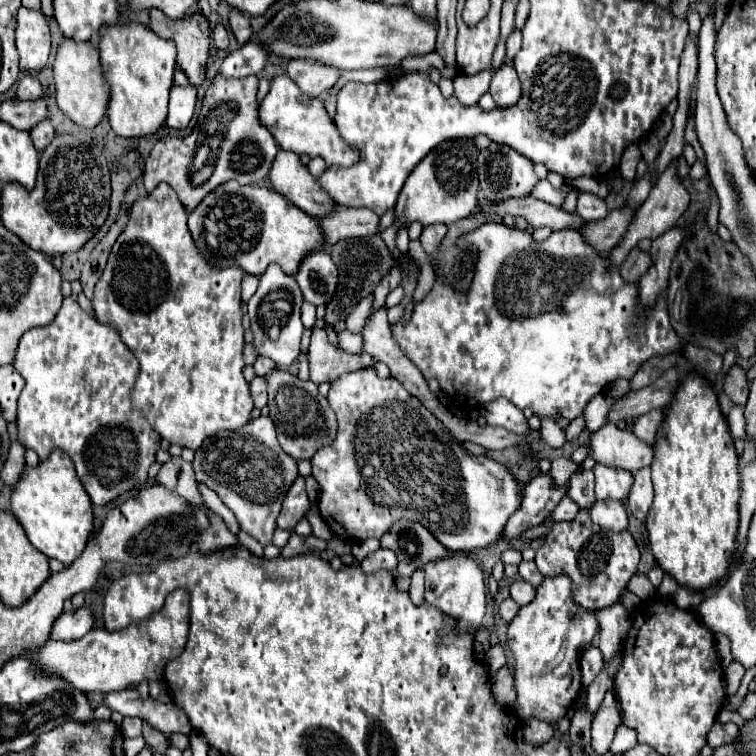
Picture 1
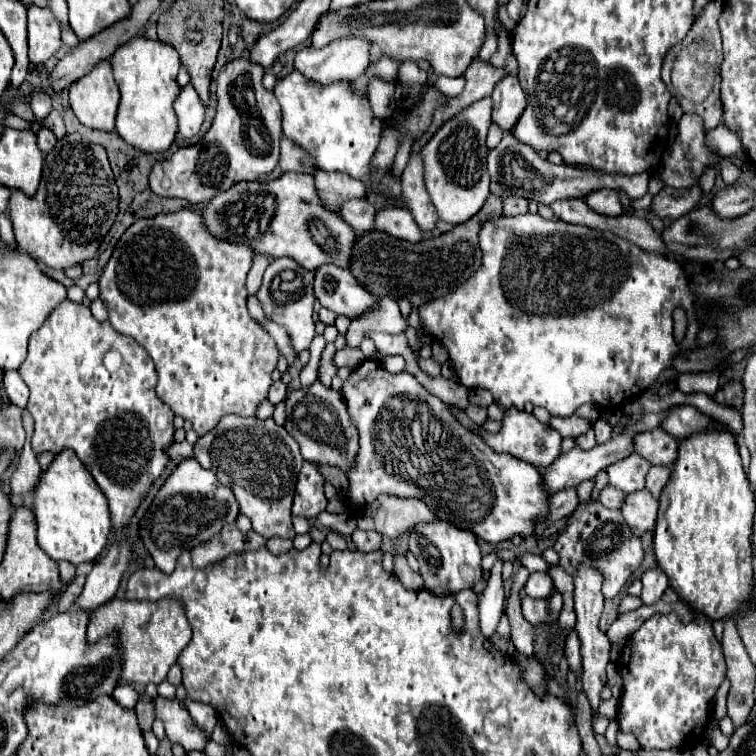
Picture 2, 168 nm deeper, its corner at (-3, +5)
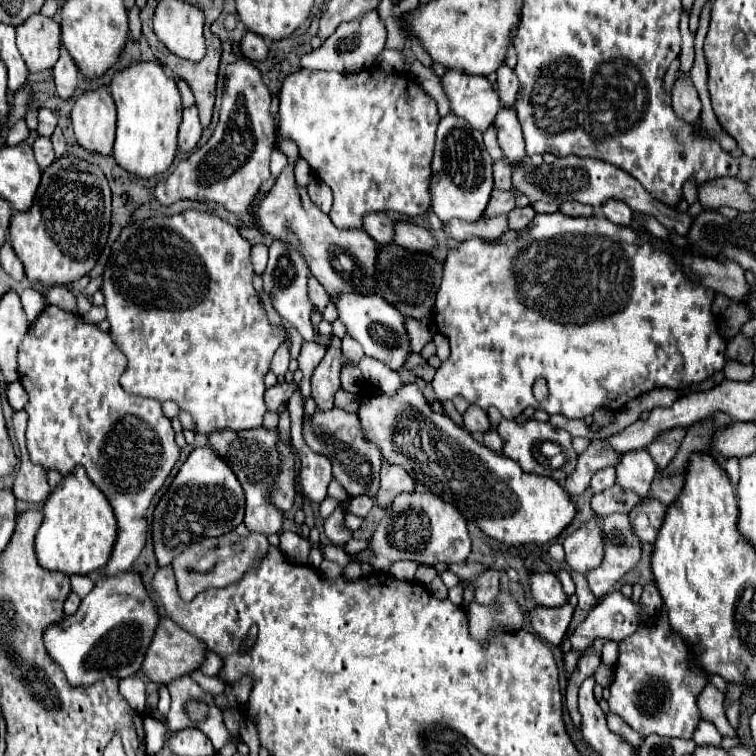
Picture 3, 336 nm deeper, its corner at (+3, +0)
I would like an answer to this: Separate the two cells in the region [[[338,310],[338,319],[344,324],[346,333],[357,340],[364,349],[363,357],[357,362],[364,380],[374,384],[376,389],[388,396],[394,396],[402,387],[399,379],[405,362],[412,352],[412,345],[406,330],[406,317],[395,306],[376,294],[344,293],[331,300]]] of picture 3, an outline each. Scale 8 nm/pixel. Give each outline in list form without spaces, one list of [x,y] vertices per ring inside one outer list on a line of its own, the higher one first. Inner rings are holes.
[[[344,293],[331,301],[337,307],[338,319],[344,324],[346,333],[359,342],[364,355],[378,359],[391,370],[404,371],[412,345],[406,330],[406,317],[395,306],[376,294]]]
[[[364,355],[356,364],[363,374],[364,380],[370,384],[374,384],[376,389],[385,393],[388,396],[394,396],[402,387],[404,379],[399,379],[402,376],[401,372],[389,369],[385,364],[382,364],[378,359]]]

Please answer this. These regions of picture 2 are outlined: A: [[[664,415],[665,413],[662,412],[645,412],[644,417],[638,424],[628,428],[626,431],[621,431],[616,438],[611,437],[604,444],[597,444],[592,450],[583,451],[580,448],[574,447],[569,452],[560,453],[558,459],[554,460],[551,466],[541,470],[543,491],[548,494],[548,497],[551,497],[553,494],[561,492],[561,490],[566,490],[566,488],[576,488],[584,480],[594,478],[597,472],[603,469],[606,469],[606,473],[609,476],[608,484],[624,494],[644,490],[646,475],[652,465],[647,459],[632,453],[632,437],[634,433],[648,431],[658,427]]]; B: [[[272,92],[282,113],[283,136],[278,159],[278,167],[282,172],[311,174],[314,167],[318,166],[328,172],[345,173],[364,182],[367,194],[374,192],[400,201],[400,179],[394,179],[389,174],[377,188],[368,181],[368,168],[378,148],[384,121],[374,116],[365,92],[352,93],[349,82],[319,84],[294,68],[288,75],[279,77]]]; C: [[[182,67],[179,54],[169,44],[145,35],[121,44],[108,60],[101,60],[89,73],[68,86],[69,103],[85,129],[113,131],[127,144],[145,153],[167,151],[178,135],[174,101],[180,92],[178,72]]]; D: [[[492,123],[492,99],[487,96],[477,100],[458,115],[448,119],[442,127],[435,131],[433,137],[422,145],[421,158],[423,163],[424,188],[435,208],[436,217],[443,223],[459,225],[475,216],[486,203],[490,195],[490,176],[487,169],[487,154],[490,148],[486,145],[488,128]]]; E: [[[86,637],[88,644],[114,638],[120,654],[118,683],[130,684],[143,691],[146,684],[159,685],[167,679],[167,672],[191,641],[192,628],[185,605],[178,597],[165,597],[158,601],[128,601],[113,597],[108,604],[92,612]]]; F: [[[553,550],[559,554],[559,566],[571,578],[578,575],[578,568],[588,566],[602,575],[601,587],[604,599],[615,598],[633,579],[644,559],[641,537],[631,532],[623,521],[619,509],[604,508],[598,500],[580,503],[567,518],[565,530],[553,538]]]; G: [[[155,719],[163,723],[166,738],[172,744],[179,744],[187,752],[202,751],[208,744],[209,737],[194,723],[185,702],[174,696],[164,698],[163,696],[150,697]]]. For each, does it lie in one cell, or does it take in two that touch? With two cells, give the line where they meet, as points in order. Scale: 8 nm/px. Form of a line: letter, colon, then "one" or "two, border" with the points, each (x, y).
A: two, border (631, 453), (614, 461), (605, 468)
B: two, border (283, 135), (299, 145), (317, 165)
C: two, border (110, 59), (109, 63), (119, 90), (115, 128)
D: one
E: one
F: one
G: one

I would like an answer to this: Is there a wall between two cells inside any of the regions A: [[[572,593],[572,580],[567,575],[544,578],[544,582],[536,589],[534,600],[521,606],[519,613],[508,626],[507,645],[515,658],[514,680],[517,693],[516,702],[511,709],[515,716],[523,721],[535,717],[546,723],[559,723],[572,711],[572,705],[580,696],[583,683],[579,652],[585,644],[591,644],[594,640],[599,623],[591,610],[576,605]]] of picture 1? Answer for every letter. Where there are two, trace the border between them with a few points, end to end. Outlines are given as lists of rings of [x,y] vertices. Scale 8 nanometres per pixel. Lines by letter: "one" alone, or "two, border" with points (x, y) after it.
A: one

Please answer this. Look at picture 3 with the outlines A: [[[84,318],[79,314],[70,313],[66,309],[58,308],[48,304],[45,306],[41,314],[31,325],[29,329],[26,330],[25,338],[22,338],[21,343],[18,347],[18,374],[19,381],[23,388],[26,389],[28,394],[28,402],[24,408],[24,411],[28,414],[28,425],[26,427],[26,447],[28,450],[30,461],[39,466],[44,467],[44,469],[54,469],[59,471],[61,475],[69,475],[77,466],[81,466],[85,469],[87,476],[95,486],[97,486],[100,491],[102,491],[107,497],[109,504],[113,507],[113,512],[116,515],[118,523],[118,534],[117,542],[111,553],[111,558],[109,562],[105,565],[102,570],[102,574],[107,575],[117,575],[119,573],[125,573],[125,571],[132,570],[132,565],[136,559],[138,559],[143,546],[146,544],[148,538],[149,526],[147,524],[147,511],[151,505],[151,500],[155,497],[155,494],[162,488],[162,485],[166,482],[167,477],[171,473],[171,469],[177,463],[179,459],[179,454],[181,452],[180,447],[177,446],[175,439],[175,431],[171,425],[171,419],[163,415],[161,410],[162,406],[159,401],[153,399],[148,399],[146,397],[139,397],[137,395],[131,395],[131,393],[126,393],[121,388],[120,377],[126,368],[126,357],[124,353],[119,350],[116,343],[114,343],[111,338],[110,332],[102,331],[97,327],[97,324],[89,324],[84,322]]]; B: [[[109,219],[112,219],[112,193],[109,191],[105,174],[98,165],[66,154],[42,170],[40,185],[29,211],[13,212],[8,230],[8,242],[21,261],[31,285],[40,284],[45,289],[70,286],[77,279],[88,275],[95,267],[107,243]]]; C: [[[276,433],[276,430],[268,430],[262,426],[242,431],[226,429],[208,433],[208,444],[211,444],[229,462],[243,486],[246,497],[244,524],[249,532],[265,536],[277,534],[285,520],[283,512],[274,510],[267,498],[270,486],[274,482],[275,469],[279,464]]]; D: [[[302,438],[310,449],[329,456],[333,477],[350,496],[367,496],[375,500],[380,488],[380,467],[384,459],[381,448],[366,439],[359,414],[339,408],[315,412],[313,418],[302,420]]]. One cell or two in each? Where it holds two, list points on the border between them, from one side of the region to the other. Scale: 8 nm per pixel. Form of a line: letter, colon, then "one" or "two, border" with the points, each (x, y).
A: one
B: one
C: one
D: one

